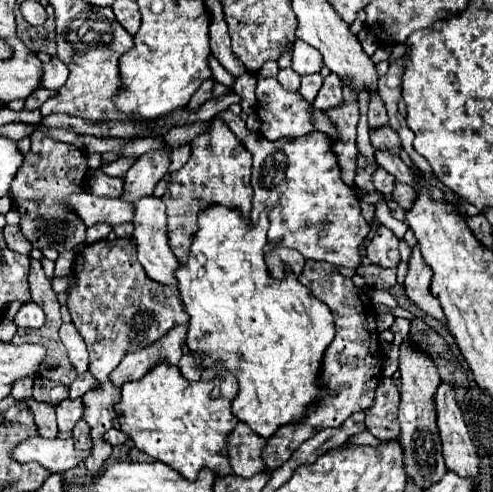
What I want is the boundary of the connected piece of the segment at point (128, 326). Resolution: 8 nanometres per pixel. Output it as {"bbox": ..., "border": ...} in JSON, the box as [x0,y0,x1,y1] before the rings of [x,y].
{"bbox":[67,237,189,437],"border":[[[133,237],[103,239],[87,245],[75,257],[77,285],[73,287],[67,307],[73,317],[73,325],[81,333],[89,349],[89,371],[99,377],[101,389],[85,393],[83,419],[91,427],[91,437],[103,437],[111,429],[113,405],[117,403],[119,389],[109,385],[109,373],[119,361],[139,347],[153,345],[169,329],[189,321],[175,285],[161,285],[145,275],[145,269],[137,261],[137,243]]]}

